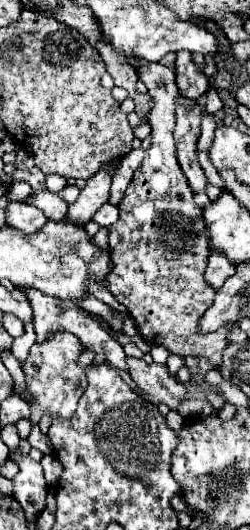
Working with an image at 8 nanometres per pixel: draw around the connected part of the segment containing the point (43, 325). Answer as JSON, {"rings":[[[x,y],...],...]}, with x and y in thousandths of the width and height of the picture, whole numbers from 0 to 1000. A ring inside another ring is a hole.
{"rings":[[[92,543],[92,551],[108,551],[116,570],[132,574],[132,589],[140,589],[140,630],[148,630],[148,645],[188,645],[204,638],[204,630],[220,626],[284,626],[300,630],[332,657],[380,668],[412,668],[420,679],[452,691],[452,694],[492,694],[508,698],[508,668],[492,664],[492,653],[444,634],[428,630],[396,608],[340,585],[308,581],[284,566],[244,566],[244,562],[212,562],[212,558],[180,558],[164,551],[148,551],[140,543]]]}

